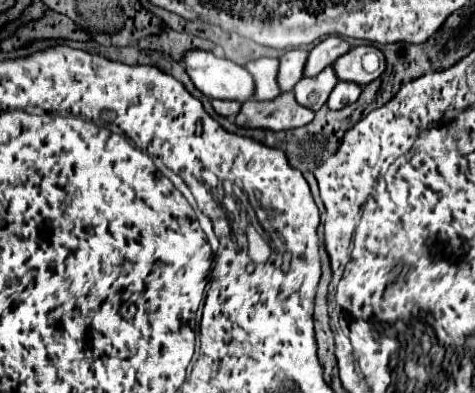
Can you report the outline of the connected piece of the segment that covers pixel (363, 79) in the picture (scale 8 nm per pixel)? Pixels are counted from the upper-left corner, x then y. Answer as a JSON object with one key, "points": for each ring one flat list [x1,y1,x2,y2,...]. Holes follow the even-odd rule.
{"points":[[356,46,356,48,352,48,350,52,346,52,344,56,340,56,338,60,336,60,336,64,332,64,332,68,334,68,334,72,336,72,336,76,340,78,340,80,346,80,346,82,356,82,356,84,368,84,368,82,372,82,372,80,376,80,382,72,384,72,384,68,386,68,386,64,384,64,384,56,382,56,382,52,378,50,378,48,374,48,374,46],[366,52,376,52,378,56,380,56,380,66,378,66,378,70,376,72,372,72,372,74,368,74,364,68,362,68,362,54,366,54]]}

